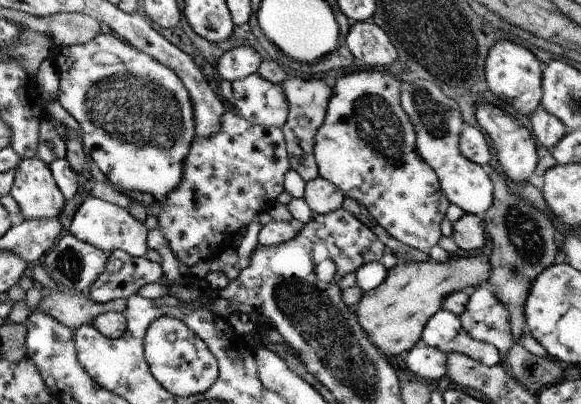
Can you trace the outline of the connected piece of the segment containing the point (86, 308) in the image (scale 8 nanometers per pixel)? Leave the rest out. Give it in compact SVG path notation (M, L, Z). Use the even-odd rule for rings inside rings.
M52 292L44 296L38 306L37 311L44 311L52 315L56 321L71 328L73 331L90 325L94 317L111 311L122 312L126 310L126 299L116 299L107 303L98 303L92 300L87 293L64 293Z

